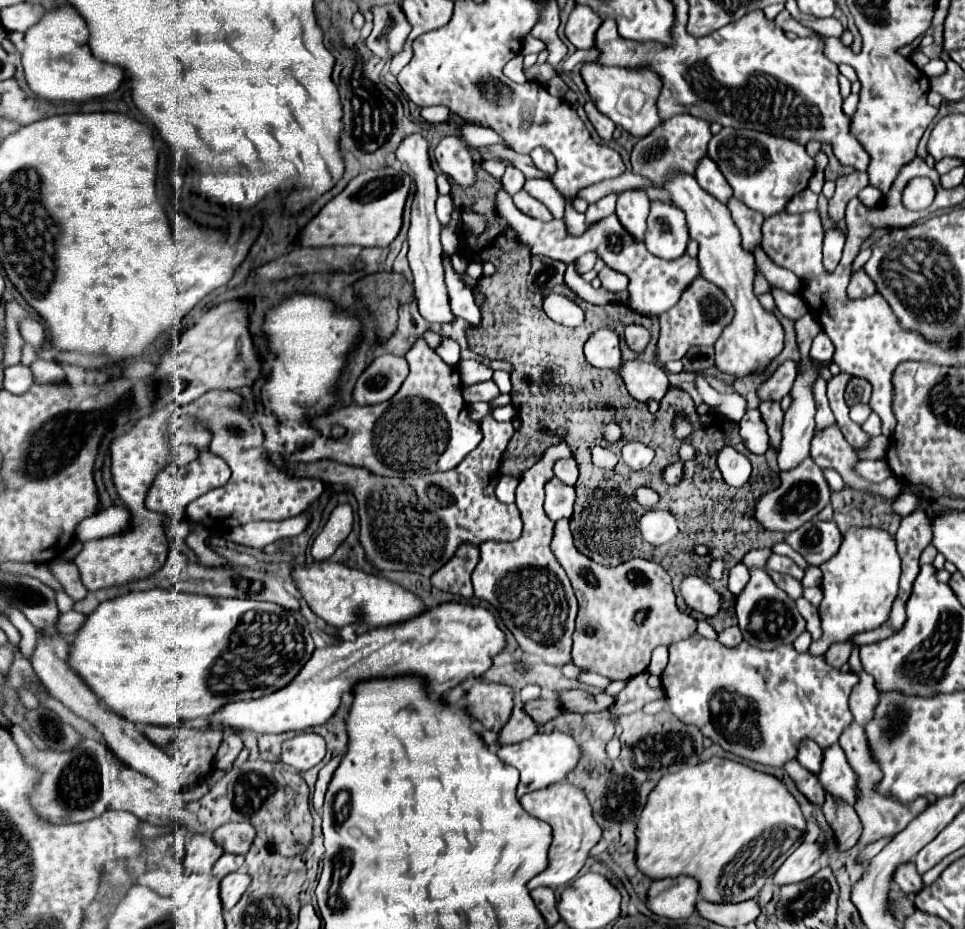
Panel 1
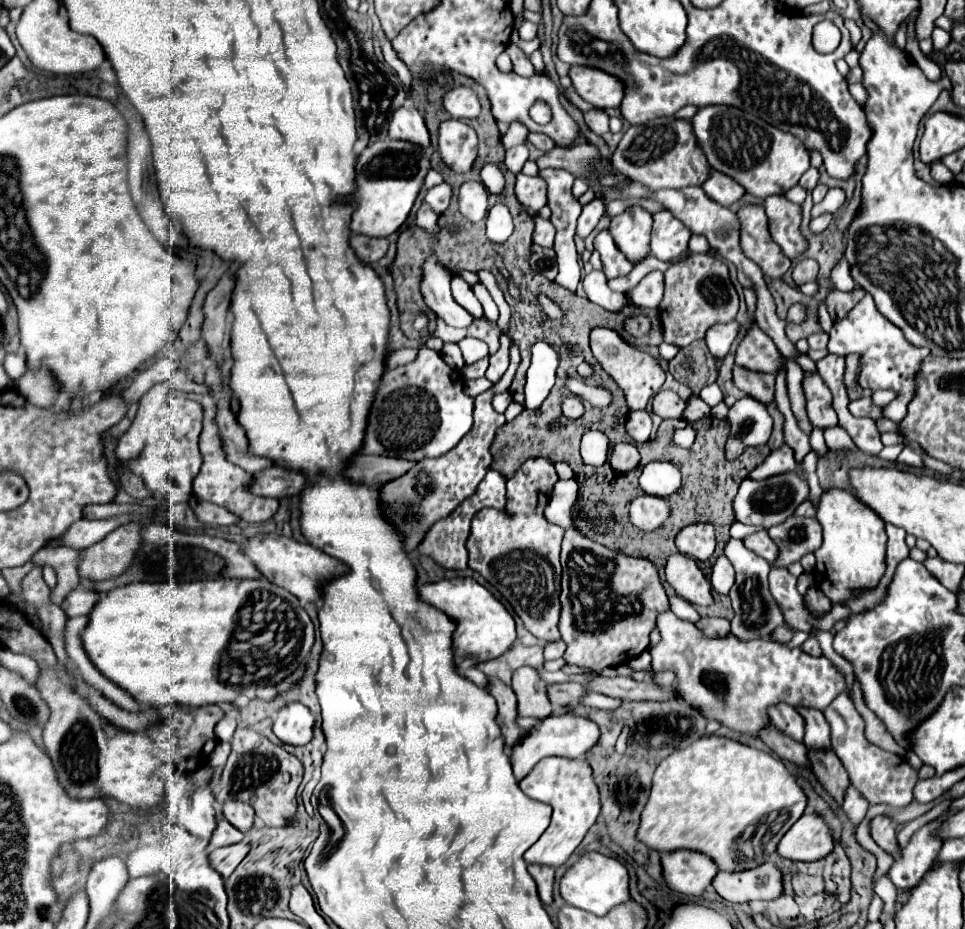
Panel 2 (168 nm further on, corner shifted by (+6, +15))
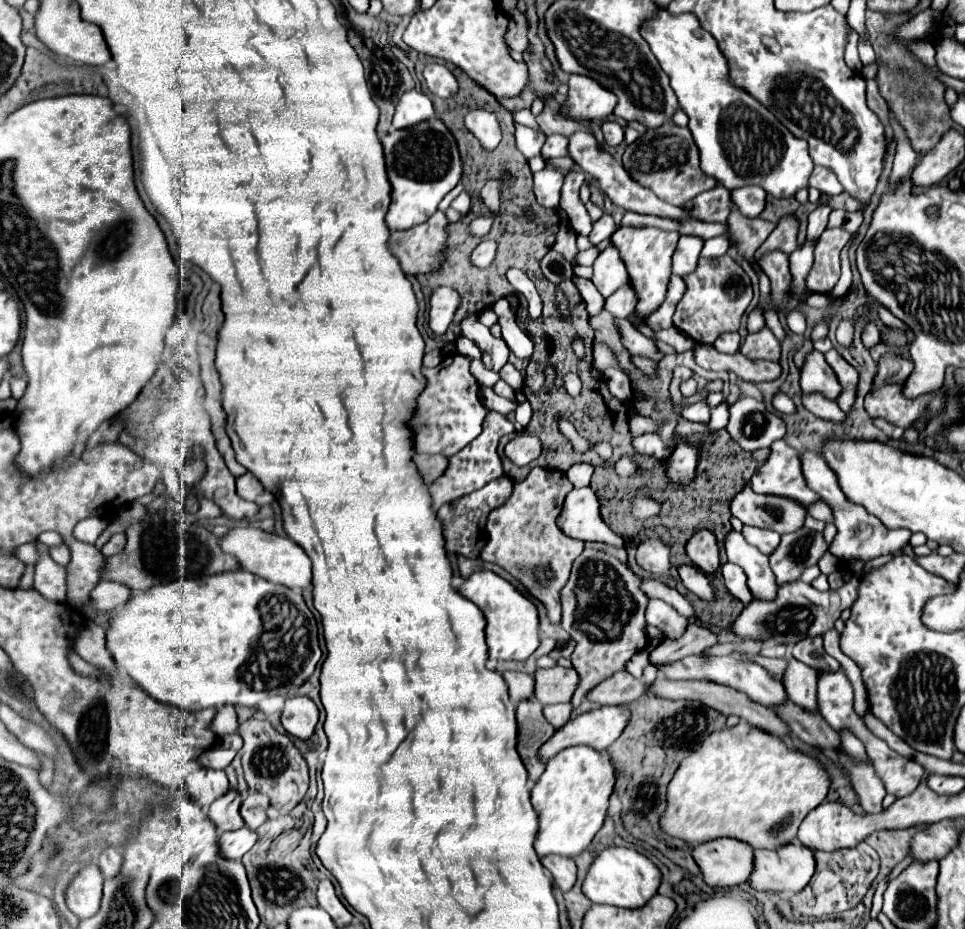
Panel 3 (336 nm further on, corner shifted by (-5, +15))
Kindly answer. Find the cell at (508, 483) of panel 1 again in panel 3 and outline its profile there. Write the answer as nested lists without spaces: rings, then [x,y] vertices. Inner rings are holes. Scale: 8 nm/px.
[[[501,476],[499,480],[493,480],[491,484],[483,486],[481,490],[475,490],[451,504],[445,504],[437,510],[437,518],[443,524],[443,538],[445,538],[445,550],[453,552],[453,554],[463,554],[467,558],[479,558],[481,548],[487,542],[487,532],[485,532],[485,518],[487,514],[505,504],[507,498],[513,492],[513,482],[507,476]]]

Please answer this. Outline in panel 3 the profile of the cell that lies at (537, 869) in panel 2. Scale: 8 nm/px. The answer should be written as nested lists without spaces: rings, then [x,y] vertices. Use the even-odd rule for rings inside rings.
[[[545,856],[545,858],[541,858],[541,864],[553,874],[555,886],[561,892],[567,892],[567,890],[573,888],[575,878],[577,878],[577,868],[575,868],[575,862],[571,858],[565,858],[565,856]]]

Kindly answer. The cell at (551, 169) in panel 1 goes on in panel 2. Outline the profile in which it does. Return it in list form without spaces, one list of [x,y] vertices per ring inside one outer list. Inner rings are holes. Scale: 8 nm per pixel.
[[[530,134],[528,136],[528,142],[534,144],[536,148],[540,148],[542,152],[548,152],[548,150],[552,150],[556,146],[554,140],[550,136],[546,136],[546,134]]]

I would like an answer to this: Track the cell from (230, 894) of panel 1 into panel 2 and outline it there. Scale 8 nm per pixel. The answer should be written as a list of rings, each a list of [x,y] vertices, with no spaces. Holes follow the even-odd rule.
[[[238,842],[238,844],[230,844],[230,846],[222,846],[222,848],[212,850],[208,854],[208,860],[214,870],[218,870],[224,878],[228,878],[246,854],[248,854],[248,844]]]

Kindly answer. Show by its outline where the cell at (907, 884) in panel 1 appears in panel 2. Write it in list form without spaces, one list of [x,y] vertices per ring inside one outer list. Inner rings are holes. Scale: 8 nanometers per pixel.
[[[880,814],[880,816],[870,820],[870,836],[884,852],[888,852],[892,856],[898,852],[896,834],[894,834],[894,822],[886,814]]]

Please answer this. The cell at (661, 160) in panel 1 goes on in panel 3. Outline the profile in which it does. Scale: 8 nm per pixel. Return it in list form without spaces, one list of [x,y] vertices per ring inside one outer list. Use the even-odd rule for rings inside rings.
[[[665,122],[655,130],[647,130],[639,140],[629,144],[623,154],[623,166],[639,184],[651,188],[661,200],[681,206],[697,194],[717,186],[717,180],[705,176],[699,168],[699,150],[689,128],[681,128],[673,122]]]

